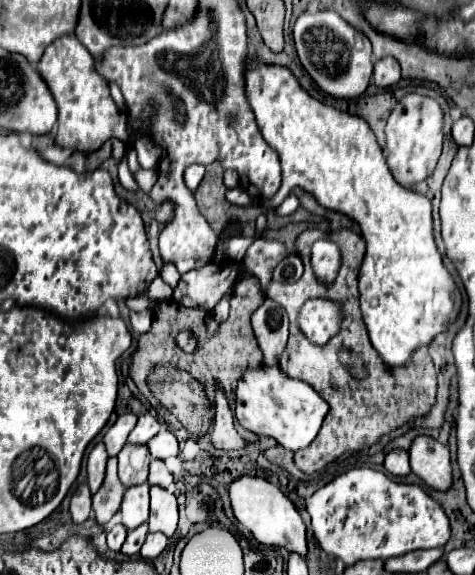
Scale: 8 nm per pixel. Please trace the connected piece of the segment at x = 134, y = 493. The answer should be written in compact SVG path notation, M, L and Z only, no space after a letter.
M149 484L127 488L127 492L123 496L123 504L121 504L121 516L123 516L123 526L127 530L133 530L139 524L147 522L147 518L149 518Z

